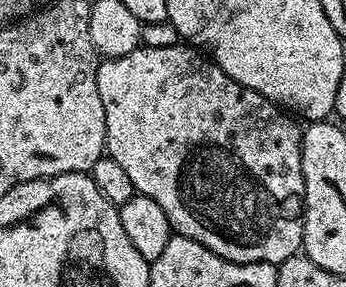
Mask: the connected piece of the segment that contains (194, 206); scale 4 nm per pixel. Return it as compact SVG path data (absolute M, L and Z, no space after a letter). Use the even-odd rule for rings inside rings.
M181 43L171 47L142 47L122 57L102 60L97 66L97 86L99 99L103 99L103 111L107 119L105 148L108 156L113 157L115 163L123 167L123 171L127 171L137 193L147 195L147 199L155 199L155 203L163 207L163 215L167 215L174 234L195 239L195 243L207 247L215 255L244 265L267 263L276 267L289 257L298 256L305 239L305 184L301 162L303 129L300 124L296 125L298 122L286 110L274 105L263 95L259 95L259 91L251 91L251 87L243 87L238 81L228 77L214 61L209 60L204 52Z

